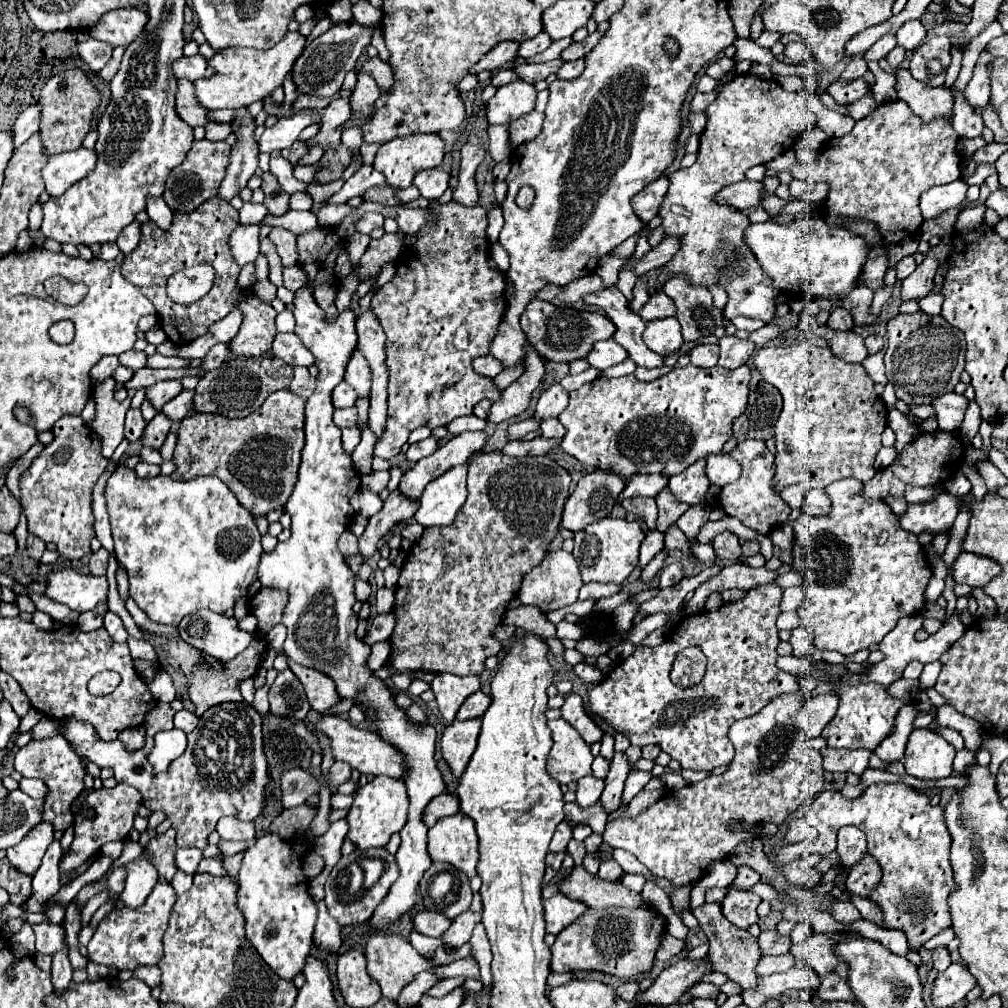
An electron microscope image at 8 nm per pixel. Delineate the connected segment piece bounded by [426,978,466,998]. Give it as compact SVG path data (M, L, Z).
M450 978L450 980L440 980L438 984L434 984L434 986L426 992L426 996L432 996L432 998L442 998L442 996L446 996L448 992L452 992L456 986L462 986L462 984L464 984L464 980L466 980L466 978Z

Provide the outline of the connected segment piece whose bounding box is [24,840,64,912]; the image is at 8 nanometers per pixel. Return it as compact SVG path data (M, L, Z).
M58 840L52 842L50 848L46 850L42 866L32 876L32 898L24 906L28 912L40 912L40 906L60 890L58 862L60 862L62 854L64 854L64 850Z

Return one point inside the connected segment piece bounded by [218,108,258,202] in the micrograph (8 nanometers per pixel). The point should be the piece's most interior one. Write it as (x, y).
(244, 157)

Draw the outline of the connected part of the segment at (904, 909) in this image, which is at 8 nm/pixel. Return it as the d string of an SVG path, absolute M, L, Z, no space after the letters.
M902 782L872 784L854 800L842 798L840 792L826 790L812 802L808 818L816 824L818 840L814 844L796 844L796 854L811 852L824 856L835 851L838 828L846 824L854 824L866 834L868 852L884 872L878 888L870 896L870 900L882 908L882 928L902 930L912 950L920 950L928 938L950 928L948 896L956 890L950 864L952 836L944 822L944 810L932 806L926 794Z

